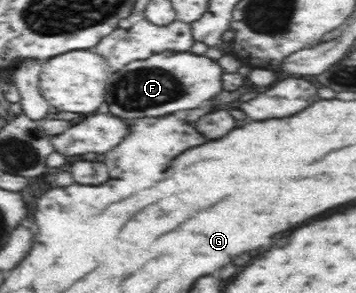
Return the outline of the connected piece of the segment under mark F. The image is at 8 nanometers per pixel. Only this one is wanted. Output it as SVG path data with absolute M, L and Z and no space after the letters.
M161 51L147 59L131 61L131 63L125 64L121 71L113 72L113 75L108 77L105 101L109 105L109 111L121 119L161 117L161 115L165 116L175 113L175 111L181 111L181 109L183 111L195 109L203 101L210 103L213 97L219 95L219 91L221 91L221 77L223 77L223 69L219 67L217 60L203 55L195 55L189 51Z

